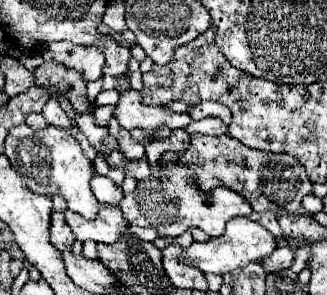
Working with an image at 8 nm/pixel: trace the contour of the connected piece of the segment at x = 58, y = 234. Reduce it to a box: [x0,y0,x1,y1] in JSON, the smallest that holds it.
[50,196,74,250]

